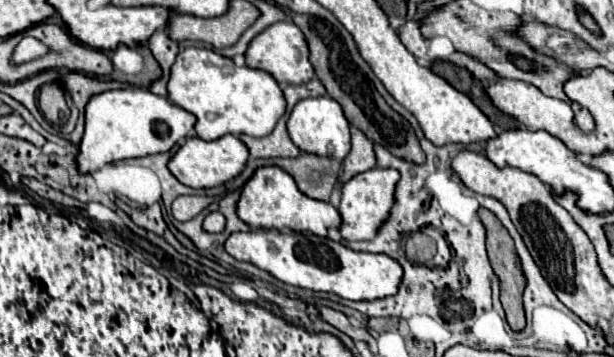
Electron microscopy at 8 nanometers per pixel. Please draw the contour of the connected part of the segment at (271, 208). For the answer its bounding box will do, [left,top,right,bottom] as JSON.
[237,166,341,236]

